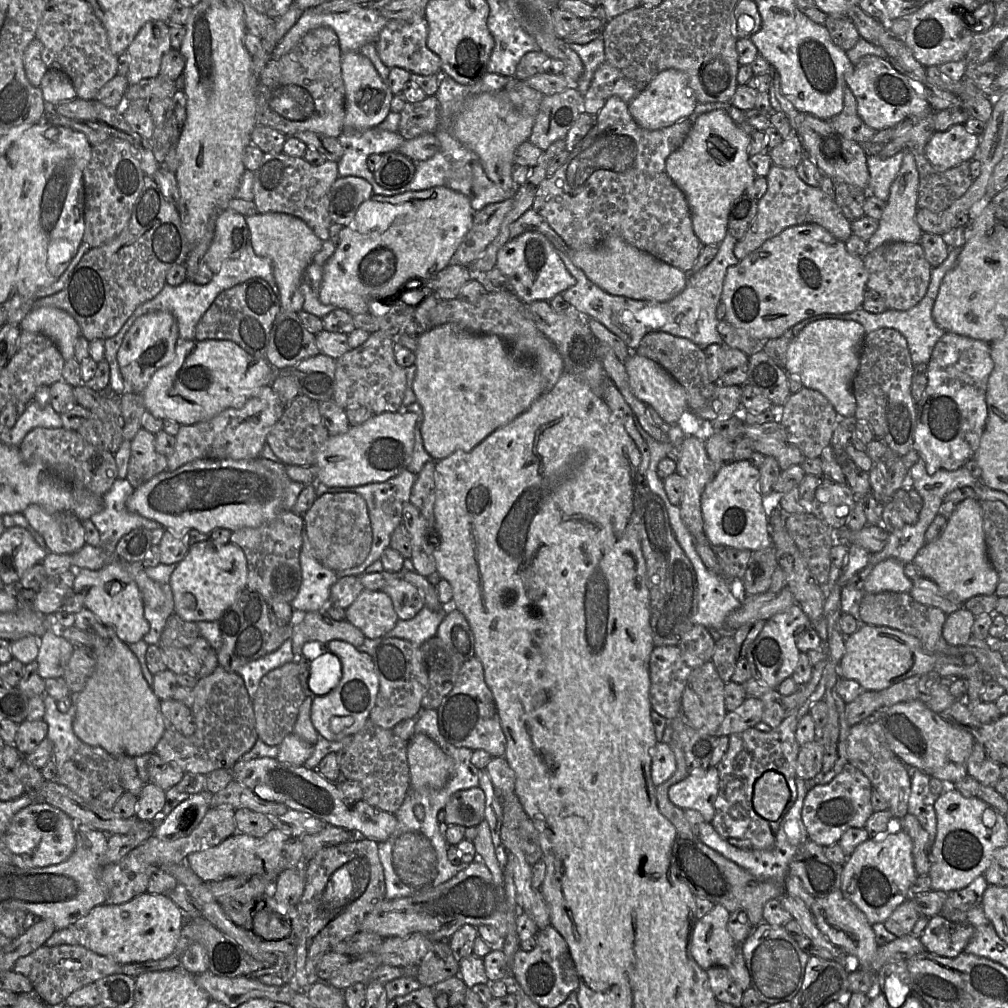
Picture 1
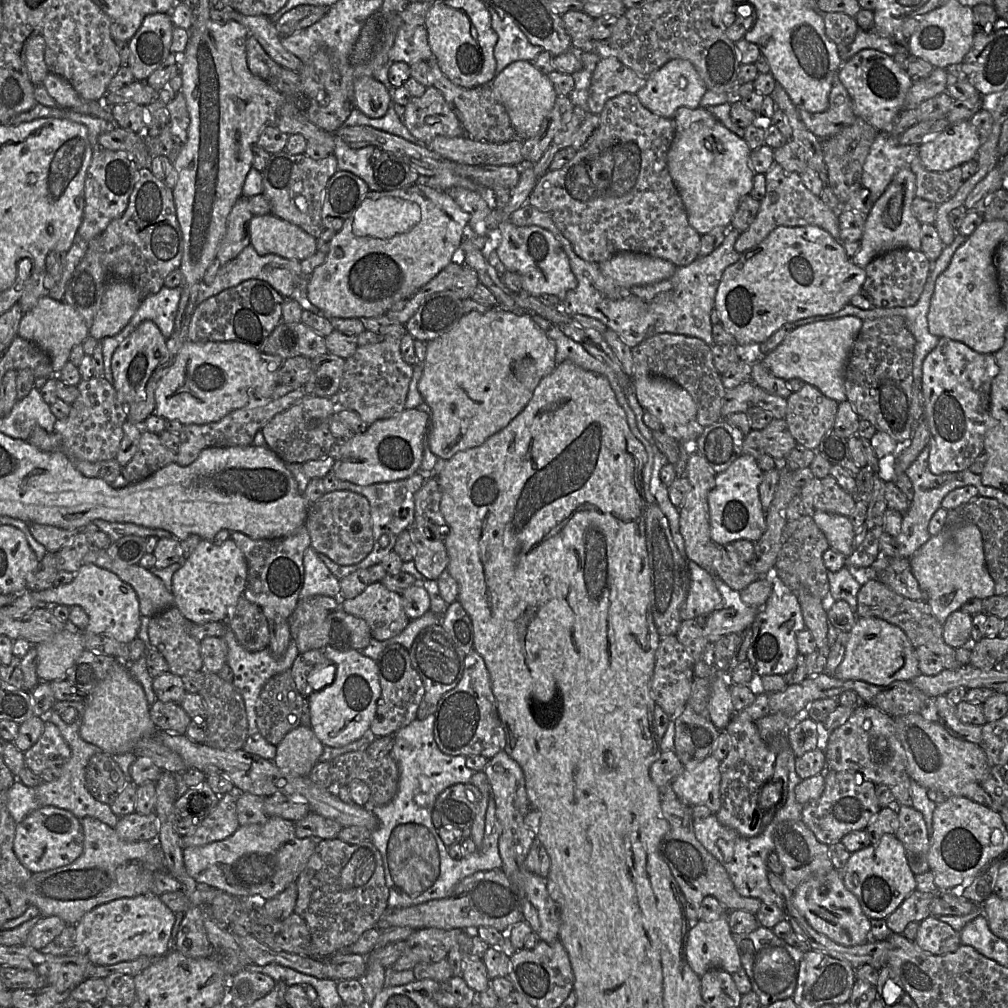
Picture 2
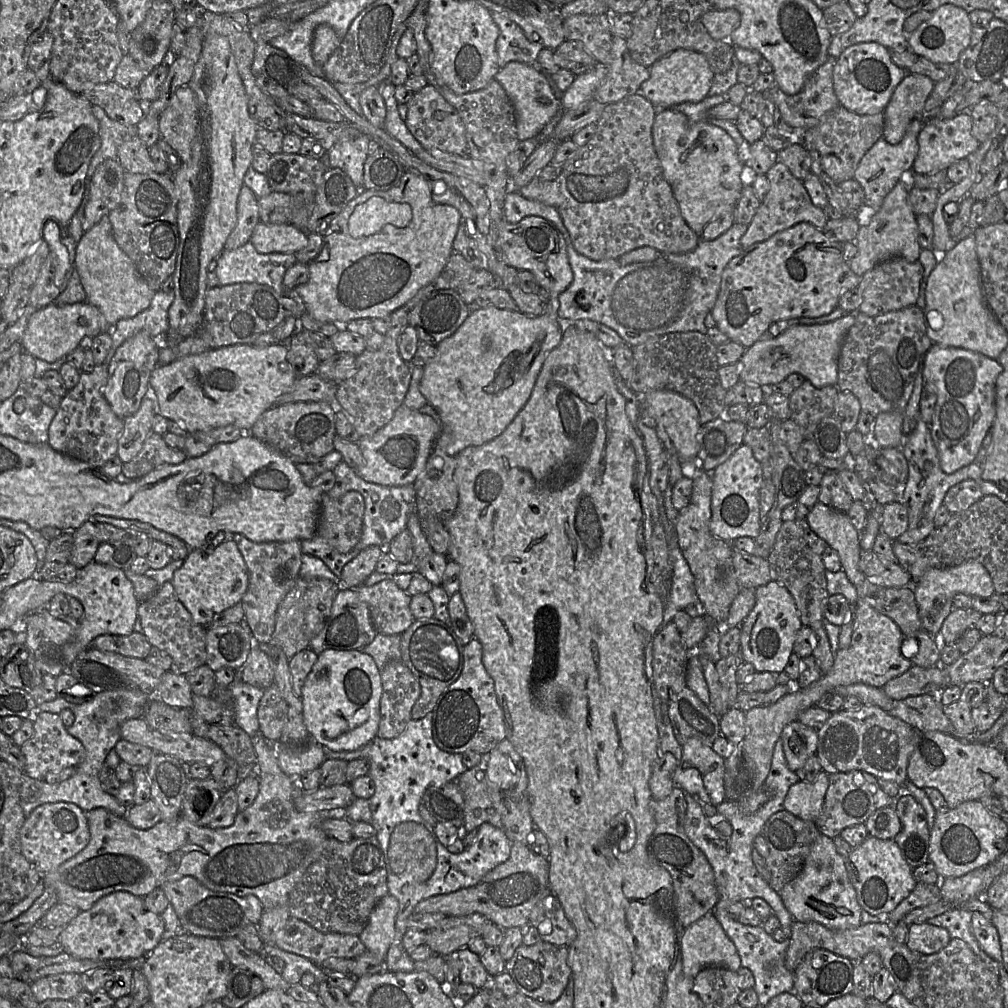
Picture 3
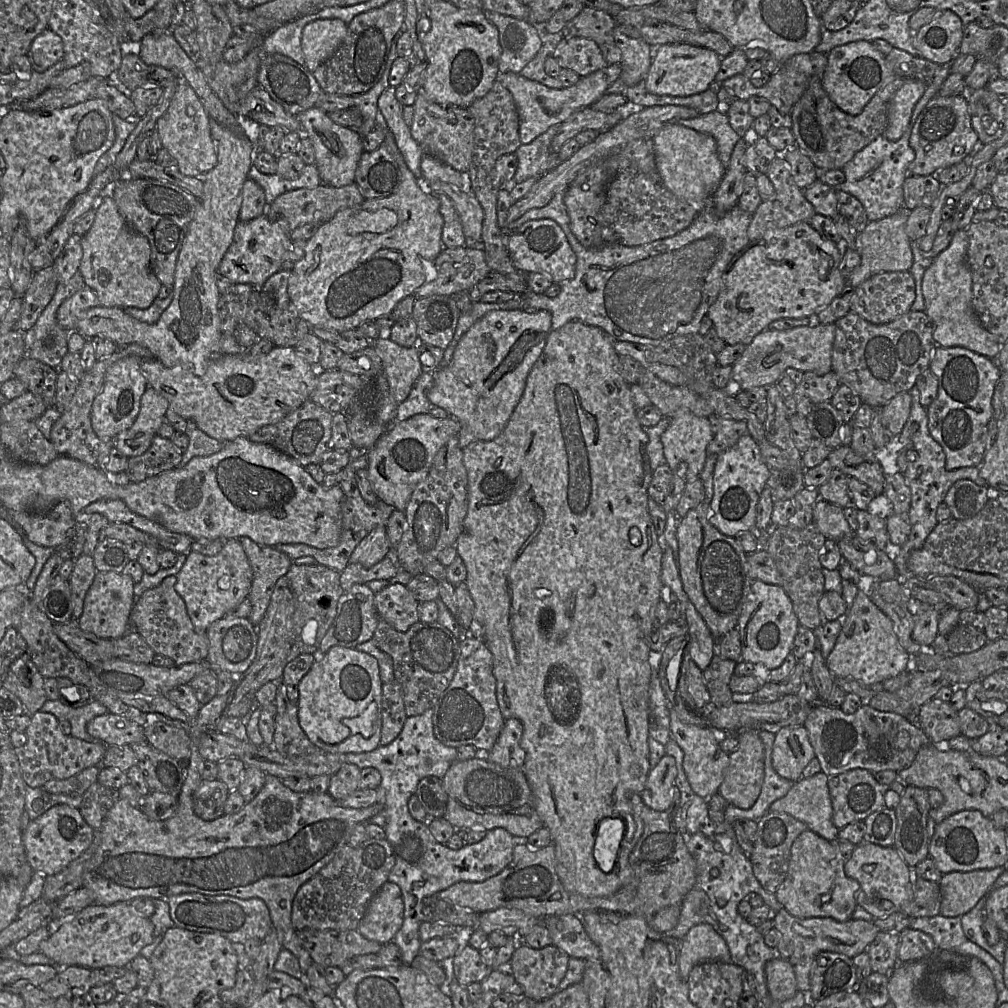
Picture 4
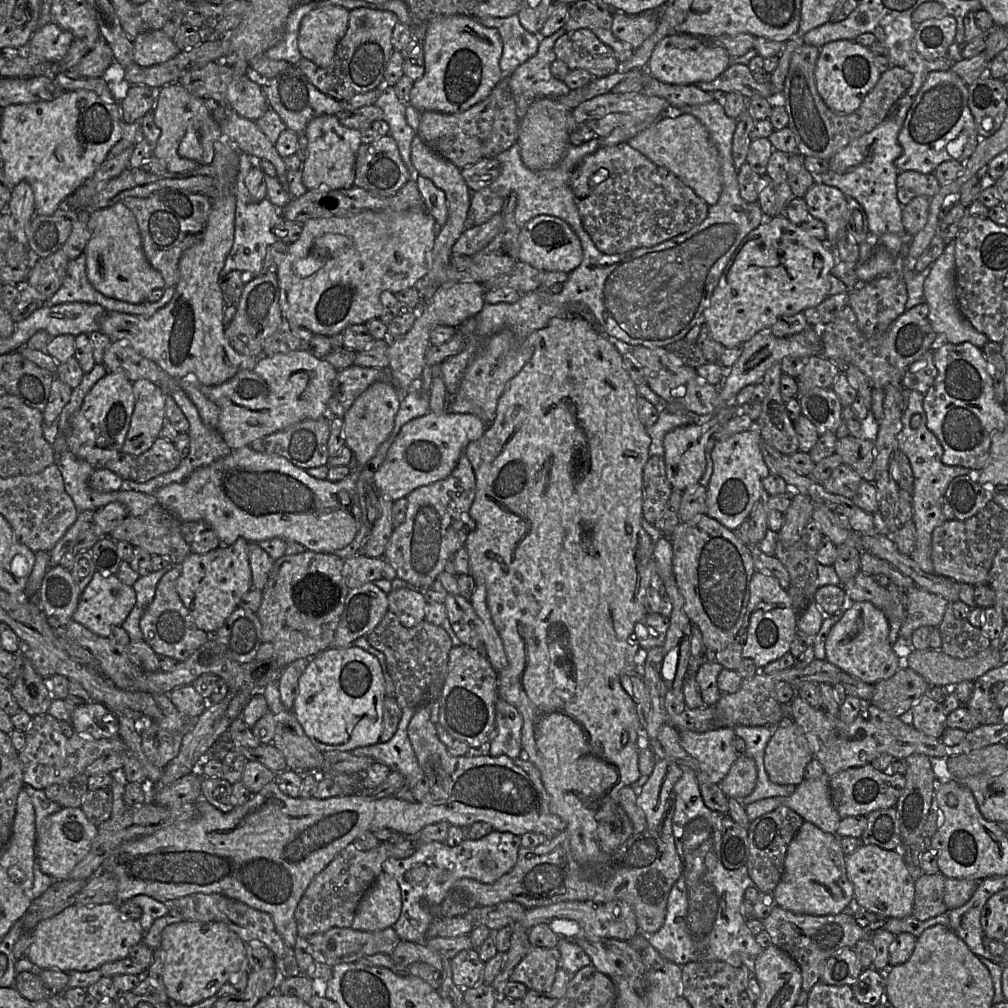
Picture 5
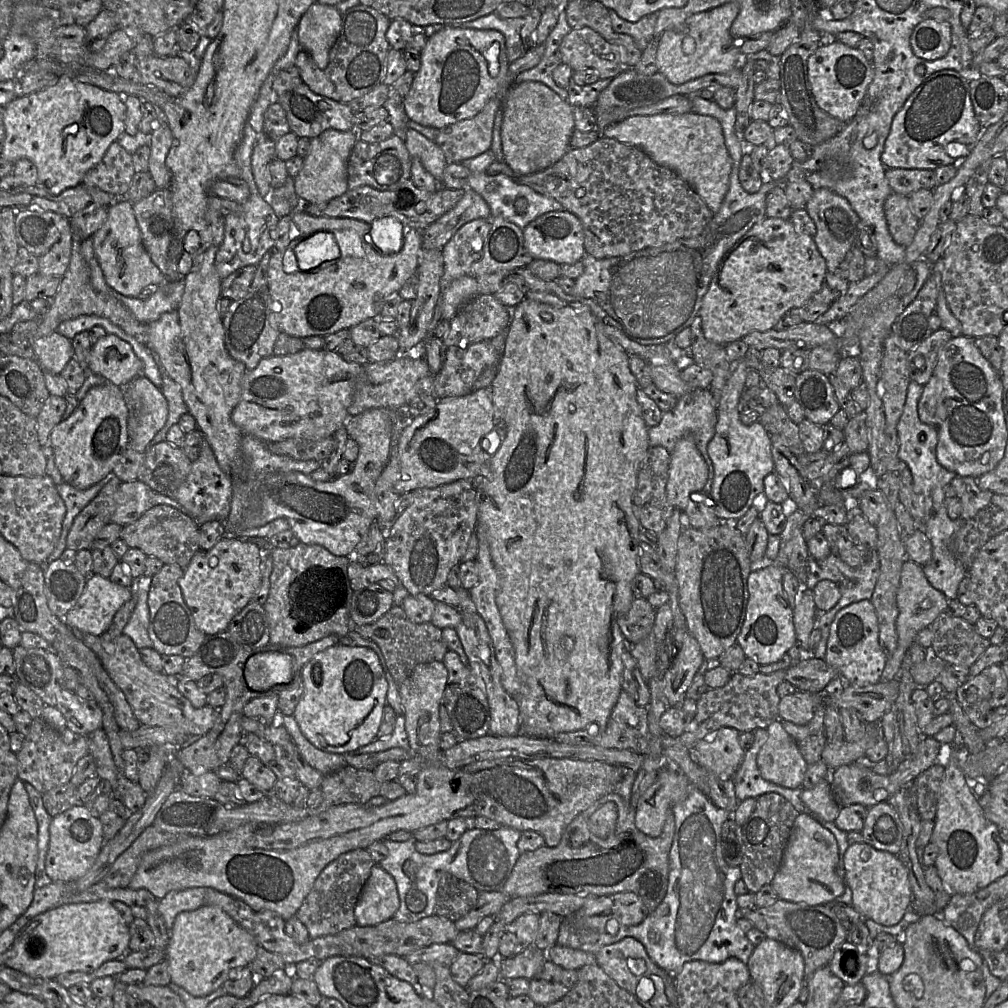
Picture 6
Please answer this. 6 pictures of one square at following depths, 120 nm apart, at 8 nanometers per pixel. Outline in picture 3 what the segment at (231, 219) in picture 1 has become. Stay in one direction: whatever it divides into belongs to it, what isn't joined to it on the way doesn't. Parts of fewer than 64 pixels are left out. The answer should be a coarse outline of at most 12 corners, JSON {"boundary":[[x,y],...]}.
{"boundary":[[243,185],[237,223],[224,250],[250,241],[260,222],[258,197]]}

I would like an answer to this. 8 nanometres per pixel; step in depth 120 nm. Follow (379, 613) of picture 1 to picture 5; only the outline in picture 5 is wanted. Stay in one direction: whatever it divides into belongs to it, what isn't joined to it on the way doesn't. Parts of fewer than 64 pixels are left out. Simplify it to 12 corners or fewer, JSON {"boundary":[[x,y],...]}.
{"boundary":[[418,589],[387,594],[388,608],[411,628],[425,620],[427,602]]}

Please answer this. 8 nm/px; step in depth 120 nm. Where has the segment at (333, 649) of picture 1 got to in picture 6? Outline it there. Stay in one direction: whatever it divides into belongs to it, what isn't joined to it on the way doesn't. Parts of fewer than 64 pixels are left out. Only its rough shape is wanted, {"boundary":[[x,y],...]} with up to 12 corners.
{"boundary":[[372,649],[302,667],[293,717],[344,755],[376,739],[388,683]]}

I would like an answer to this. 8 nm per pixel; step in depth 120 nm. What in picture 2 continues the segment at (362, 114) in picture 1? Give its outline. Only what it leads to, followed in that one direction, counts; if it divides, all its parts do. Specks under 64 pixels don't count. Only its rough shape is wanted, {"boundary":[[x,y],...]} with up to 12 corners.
{"boundary":[[372,76],[353,84],[352,107],[383,117],[391,91]]}

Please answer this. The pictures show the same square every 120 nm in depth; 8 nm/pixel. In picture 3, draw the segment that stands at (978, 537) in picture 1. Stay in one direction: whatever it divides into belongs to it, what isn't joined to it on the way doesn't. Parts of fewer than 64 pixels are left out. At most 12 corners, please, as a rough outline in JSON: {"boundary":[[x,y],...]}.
{"boundary":[[976,560],[931,568],[913,588],[923,629],[939,637],[955,595],[996,593]]}

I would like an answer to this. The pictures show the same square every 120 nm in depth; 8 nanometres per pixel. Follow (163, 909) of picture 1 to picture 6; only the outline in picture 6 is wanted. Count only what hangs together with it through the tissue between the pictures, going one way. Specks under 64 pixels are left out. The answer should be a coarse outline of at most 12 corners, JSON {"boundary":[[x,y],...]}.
{"boundary":[[109,901],[32,919],[4,966],[54,979],[128,950]]}

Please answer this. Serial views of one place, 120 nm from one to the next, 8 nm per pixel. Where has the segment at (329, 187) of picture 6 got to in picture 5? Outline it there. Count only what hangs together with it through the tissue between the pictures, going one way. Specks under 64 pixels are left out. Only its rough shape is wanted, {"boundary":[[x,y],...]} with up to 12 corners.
{"boundary":[[335,115],[307,124],[306,189],[354,185],[361,132]]}

